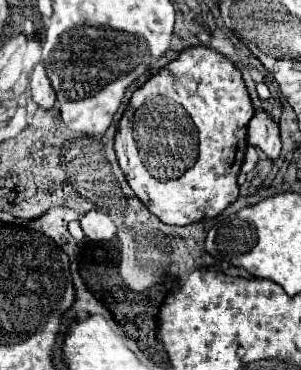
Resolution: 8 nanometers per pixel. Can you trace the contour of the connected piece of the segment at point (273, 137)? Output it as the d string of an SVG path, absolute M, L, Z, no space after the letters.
M263 110L251 118L247 140L253 140L253 146L261 148L271 160L279 158L279 152L281 152L279 124L273 120L271 112Z

